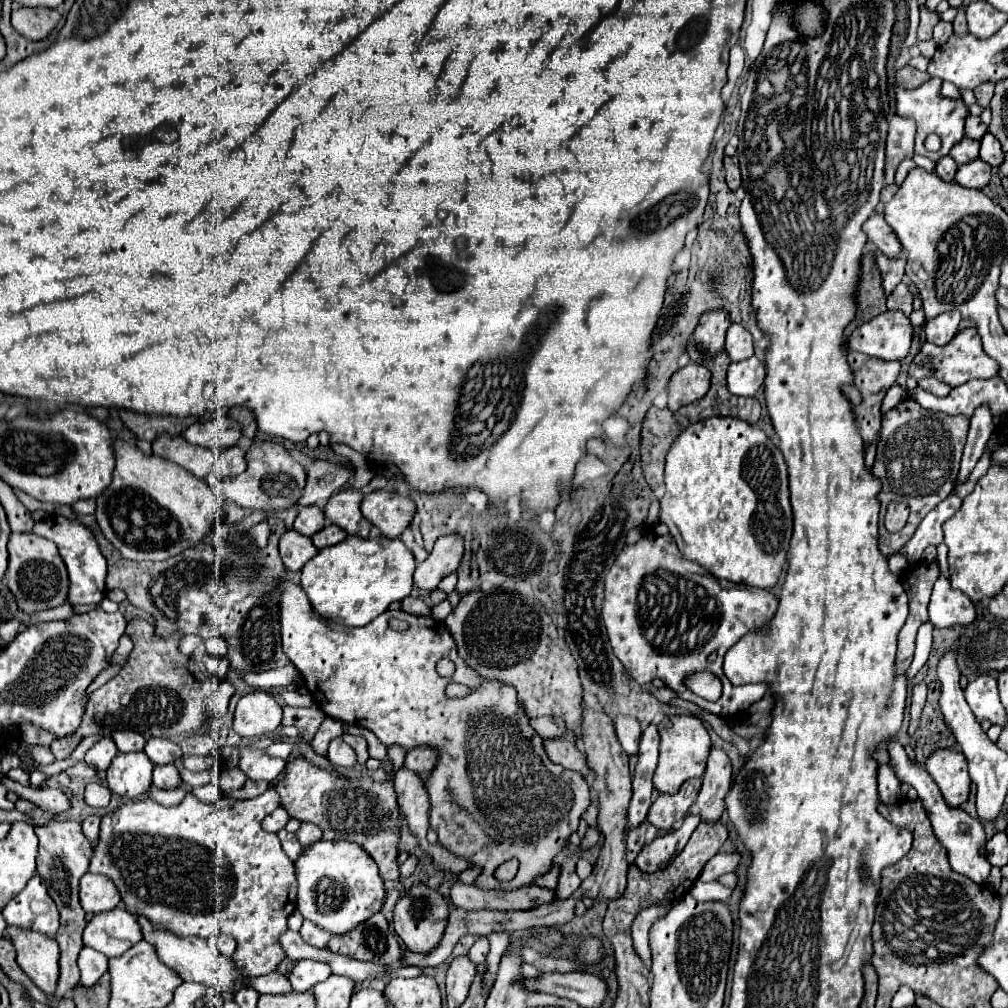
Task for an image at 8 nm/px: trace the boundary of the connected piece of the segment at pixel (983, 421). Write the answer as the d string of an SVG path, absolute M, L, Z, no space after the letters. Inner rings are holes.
M979 405L979 409L973 413L971 417L971 427L969 427L969 437L963 449L963 459L961 459L961 469L959 469L959 477L957 477L957 485L965 483L967 477L971 475L973 467L977 465L979 457L983 455L985 443L991 437L991 429L993 421L991 421L991 411L987 409L987 405Z

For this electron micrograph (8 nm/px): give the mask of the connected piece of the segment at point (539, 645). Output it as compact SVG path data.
M477 589L461 597L459 605L445 619L445 625L457 643L459 657L483 679L487 681L499 679L501 683L511 685L517 691L517 699L529 717L557 715L565 721L569 733L577 726L581 726L581 683L575 659L571 657L567 643L559 637L553 619L547 615L545 607L535 597L509 593L503 589L495 591Z

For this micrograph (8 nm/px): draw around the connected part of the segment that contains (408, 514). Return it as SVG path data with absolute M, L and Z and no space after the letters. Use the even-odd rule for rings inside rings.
M389 489L371 491L363 497L361 513L375 527L381 529L385 537L399 537L415 515L415 503L407 495L393 493Z

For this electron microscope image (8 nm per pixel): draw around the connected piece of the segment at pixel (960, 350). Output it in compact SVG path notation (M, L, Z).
M977 329L961 331L945 347L937 347L933 343L925 343L923 349L913 359L911 369L909 369L909 375L915 377L915 379L937 377L939 381L949 383L951 387L959 387L959 385L967 383L969 379L989 379L989 377L995 377L997 373L999 373L999 365L997 365L997 361L987 357L987 353L983 353L981 337L979 337Z

